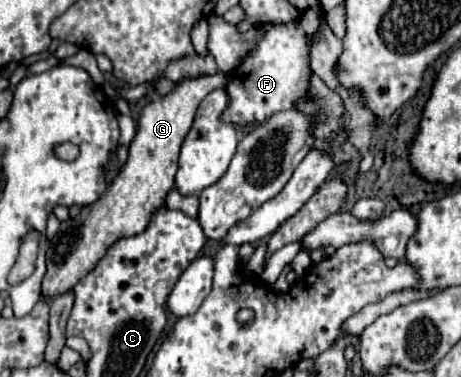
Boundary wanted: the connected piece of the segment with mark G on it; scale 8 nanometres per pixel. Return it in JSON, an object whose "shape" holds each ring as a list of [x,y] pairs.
{"shape":[[[225,72],[185,78],[177,82],[171,92],[143,106],[135,138],[129,144],[127,162],[121,168],[121,172],[111,180],[111,184],[97,202],[83,206],[77,218],[61,222],[59,232],[51,240],[47,256],[47,274],[43,278],[41,288],[43,296],[53,298],[71,290],[83,276],[87,276],[87,272],[93,270],[95,262],[103,258],[107,246],[111,246],[115,238],[139,234],[145,230],[151,212],[165,204],[165,196],[175,184],[179,150],[187,132],[191,130],[199,102],[211,90],[217,88],[227,88]]]}

